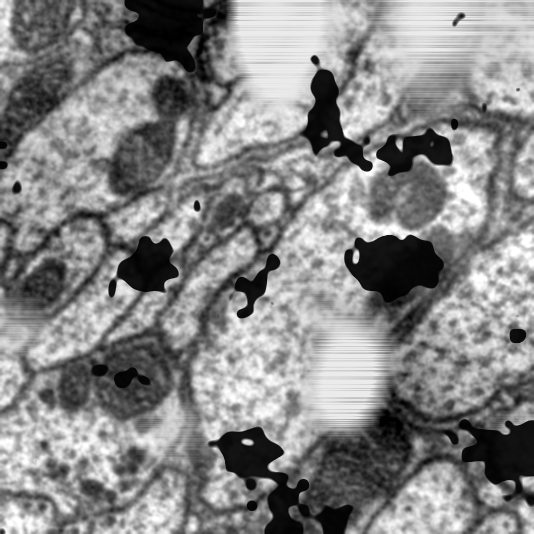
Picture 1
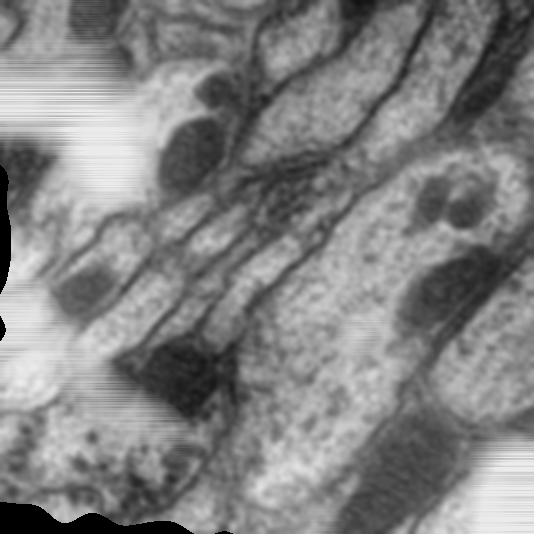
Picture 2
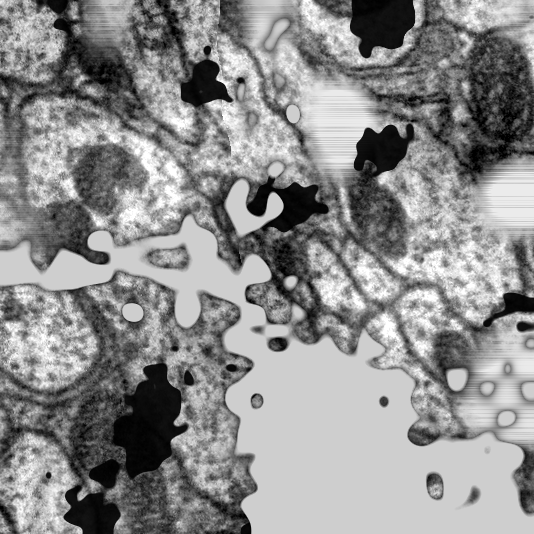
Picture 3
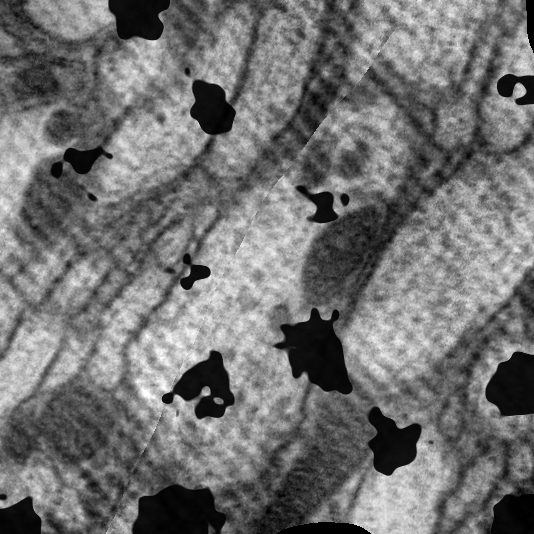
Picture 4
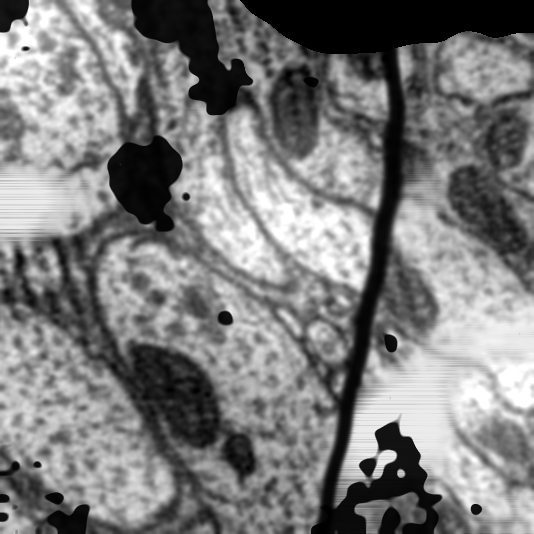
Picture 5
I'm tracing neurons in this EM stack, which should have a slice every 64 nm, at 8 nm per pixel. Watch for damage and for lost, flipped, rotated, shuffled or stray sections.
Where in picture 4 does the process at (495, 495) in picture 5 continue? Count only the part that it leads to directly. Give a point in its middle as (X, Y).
(38, 338)

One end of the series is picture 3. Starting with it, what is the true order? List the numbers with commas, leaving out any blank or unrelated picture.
3, 1, 2, 4, 5

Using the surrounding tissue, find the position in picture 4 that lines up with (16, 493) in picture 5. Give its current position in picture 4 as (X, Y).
(482, 357)

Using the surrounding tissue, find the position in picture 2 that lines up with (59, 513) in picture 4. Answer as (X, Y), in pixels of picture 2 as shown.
(139, 472)

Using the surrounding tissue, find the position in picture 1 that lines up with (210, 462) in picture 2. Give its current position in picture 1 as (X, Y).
(161, 468)

